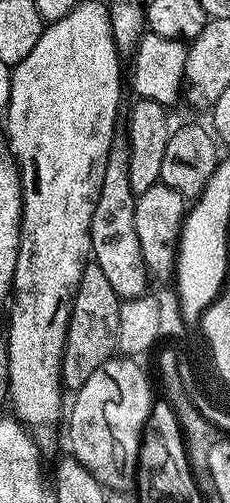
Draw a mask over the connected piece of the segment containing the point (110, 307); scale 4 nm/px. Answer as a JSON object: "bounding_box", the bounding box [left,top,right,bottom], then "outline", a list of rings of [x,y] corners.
{"bounding_box":[61,262,122,389],"outline":[[[95,262],[86,264],[83,278],[73,295],[73,308],[69,311],[69,329],[65,335],[65,353],[61,359],[61,382],[66,389],[81,388],[83,382],[87,382],[87,378],[91,378],[91,374],[95,374],[95,370],[99,370],[99,366],[103,366],[103,362],[107,362],[118,351],[117,331],[121,306],[122,301],[115,294],[115,290],[111,290],[111,282],[105,277],[103,270],[99,270]]]}

